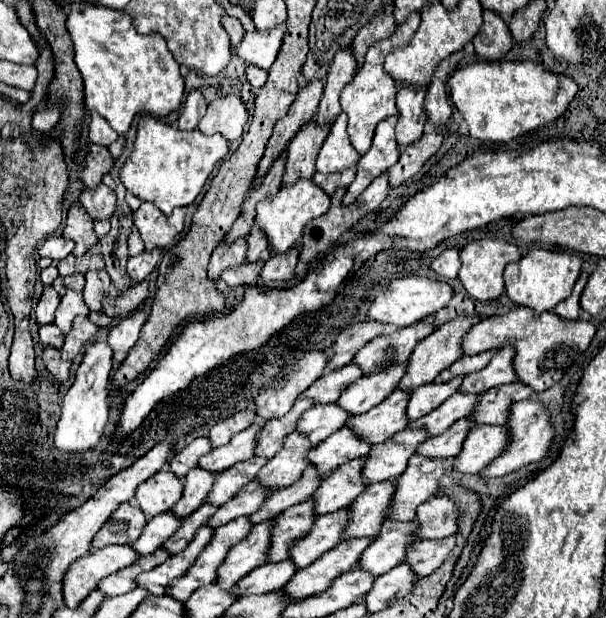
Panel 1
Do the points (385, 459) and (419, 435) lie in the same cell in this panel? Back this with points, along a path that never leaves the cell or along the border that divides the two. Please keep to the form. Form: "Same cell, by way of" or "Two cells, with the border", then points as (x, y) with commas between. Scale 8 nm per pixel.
Same cell, by way of (404, 454)

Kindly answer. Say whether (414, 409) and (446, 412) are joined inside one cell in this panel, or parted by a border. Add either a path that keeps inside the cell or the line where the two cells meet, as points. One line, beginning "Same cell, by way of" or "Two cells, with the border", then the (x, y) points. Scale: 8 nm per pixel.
Two cells, with the border (417, 420), (439, 407), (453, 393), (458, 392)

